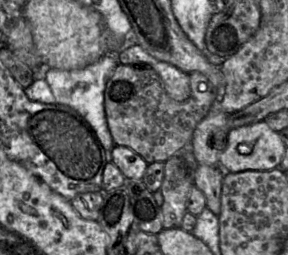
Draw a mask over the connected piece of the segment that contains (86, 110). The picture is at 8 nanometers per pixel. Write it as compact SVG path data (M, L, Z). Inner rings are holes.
M106 54L96 62L77 70L64 71L54 68L47 69L44 78L37 78L24 89L31 101L41 103L59 103L77 111L92 126L104 149L111 151L114 142L109 131L104 109L104 90L107 80L119 65L115 54Z

